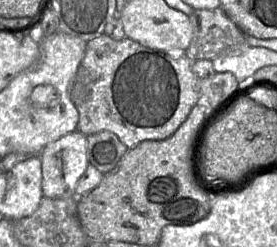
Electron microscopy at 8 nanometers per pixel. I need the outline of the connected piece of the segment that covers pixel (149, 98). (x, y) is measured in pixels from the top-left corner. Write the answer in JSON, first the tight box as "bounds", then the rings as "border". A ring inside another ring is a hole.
{"bounds":[70,34,199,149],"border":[[[102,34],[88,41],[70,89],[70,97],[79,112],[77,131],[89,136],[101,131],[114,133],[128,149],[145,140],[170,137],[185,121],[199,100],[199,78],[192,71],[185,52],[164,52],[147,48],[127,37],[114,40]]]}

